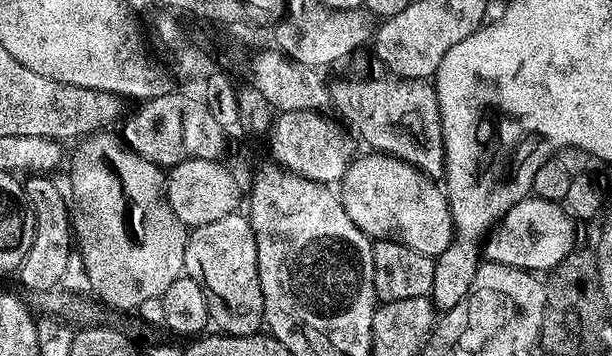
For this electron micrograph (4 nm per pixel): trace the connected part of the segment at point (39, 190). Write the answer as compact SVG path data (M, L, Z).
M31 176L26 179L27 199L35 212L35 235L33 248L29 248L29 256L19 265L17 277L23 281L27 290L34 292L50 292L60 285L59 282L67 274L67 265L73 258L73 227L68 199L59 191L59 186L47 176Z

